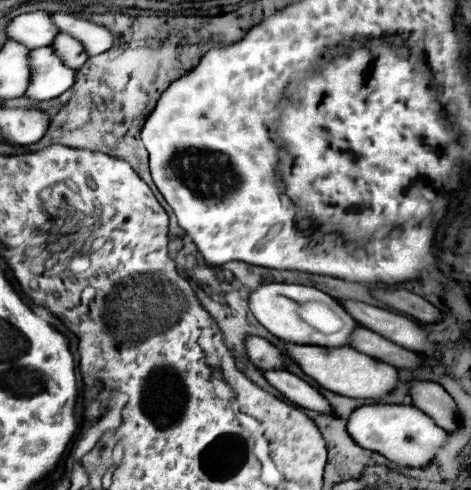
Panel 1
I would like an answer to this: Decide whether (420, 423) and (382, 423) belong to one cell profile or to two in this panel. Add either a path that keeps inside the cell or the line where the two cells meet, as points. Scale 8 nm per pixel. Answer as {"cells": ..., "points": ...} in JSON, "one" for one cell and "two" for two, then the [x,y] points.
{"cells":"one","points":[[401,426]]}

